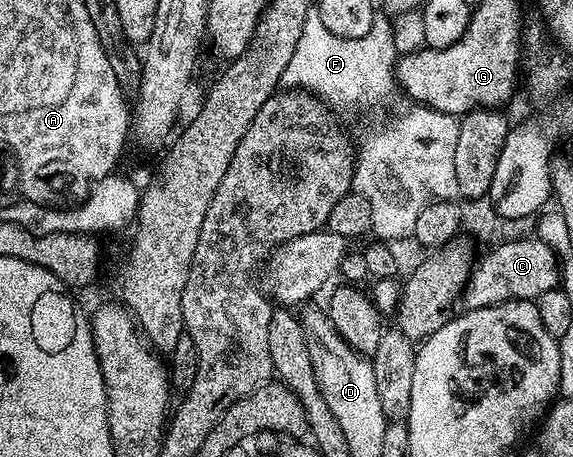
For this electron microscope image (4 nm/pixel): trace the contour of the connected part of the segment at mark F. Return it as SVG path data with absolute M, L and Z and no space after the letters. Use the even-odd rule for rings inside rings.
M308 17L301 29L301 41L297 41L299 55L293 53L294 59L311 59L315 69L311 79L303 71L301 88L306 89L327 105L332 112L347 113L347 99L375 99L375 109L386 106L398 92L398 80L395 78L395 65L398 51L395 36L385 31L367 33L363 39L342 39L329 29L317 17ZM387 67L387 71L383 71Z

